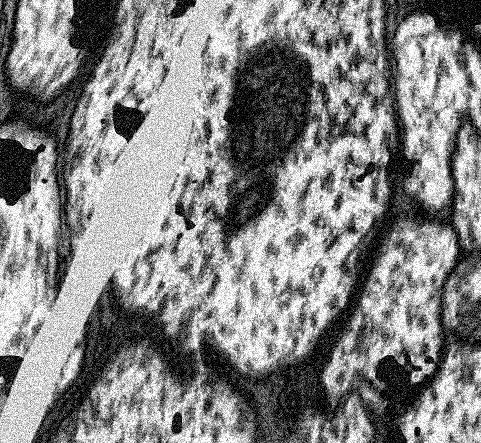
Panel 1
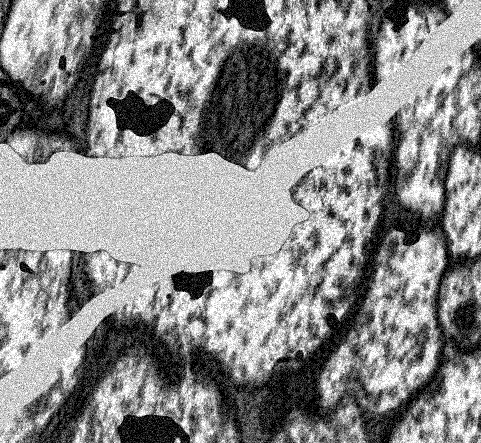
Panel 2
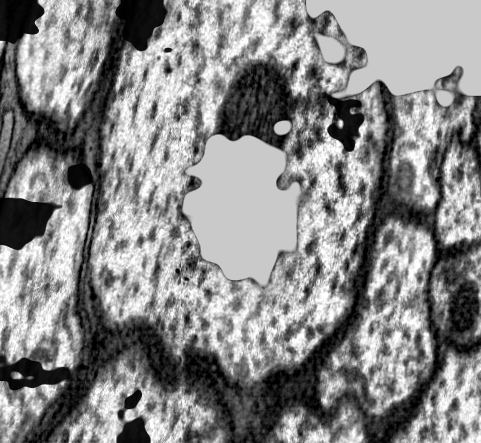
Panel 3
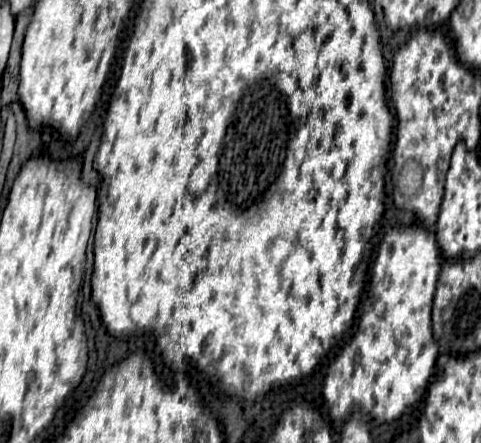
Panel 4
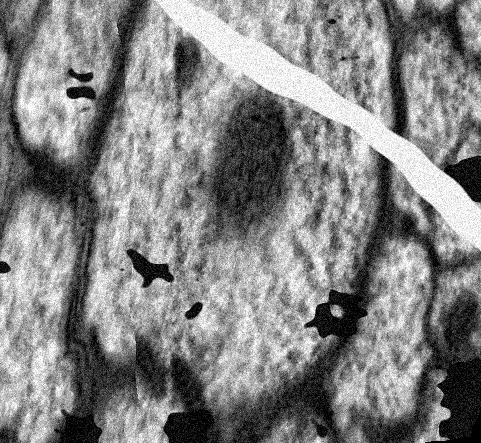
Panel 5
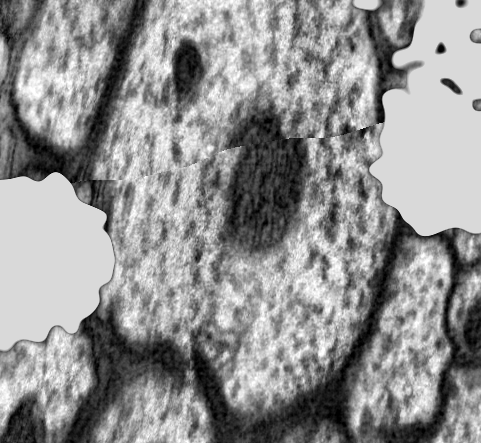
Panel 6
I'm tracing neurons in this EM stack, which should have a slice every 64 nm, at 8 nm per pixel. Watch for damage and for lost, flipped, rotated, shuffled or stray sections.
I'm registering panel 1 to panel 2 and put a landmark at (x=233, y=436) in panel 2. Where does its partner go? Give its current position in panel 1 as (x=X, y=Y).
(x=250, y=440)

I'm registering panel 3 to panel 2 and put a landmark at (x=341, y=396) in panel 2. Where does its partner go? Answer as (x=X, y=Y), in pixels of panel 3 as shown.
(x=335, y=389)

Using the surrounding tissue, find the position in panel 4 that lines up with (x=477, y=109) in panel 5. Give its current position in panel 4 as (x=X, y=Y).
(x=470, y=128)

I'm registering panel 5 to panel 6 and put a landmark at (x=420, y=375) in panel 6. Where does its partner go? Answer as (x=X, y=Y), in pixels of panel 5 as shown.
(x=403, y=378)

